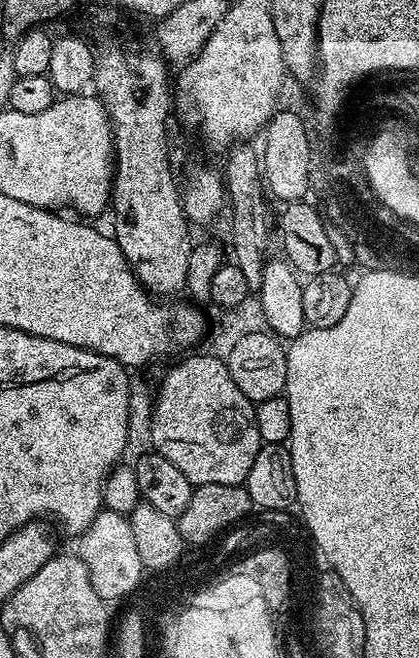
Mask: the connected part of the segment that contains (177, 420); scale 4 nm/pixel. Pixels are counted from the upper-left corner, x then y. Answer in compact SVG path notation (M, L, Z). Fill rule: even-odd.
M188 354L181 364L176 364L164 376L164 381L160 384L160 389L156 392L156 405L152 408L152 416L150 415L150 435L151 447L158 453L162 454L162 458L167 458L169 462L174 462L174 466L178 466L178 470L182 470L182 474L186 474L186 478L190 478L192 485L197 484L217 484L218 486L230 486L231 484L244 484L250 474L250 466L254 466L254 458L258 454L262 443L258 434L258 426L256 425L256 409L253 401L246 398L246 394L242 394L242 390L238 390L238 386L234 386L234 378L230 378L230 370L227 363L223 359L220 360L216 356L192 356L196 354Z

